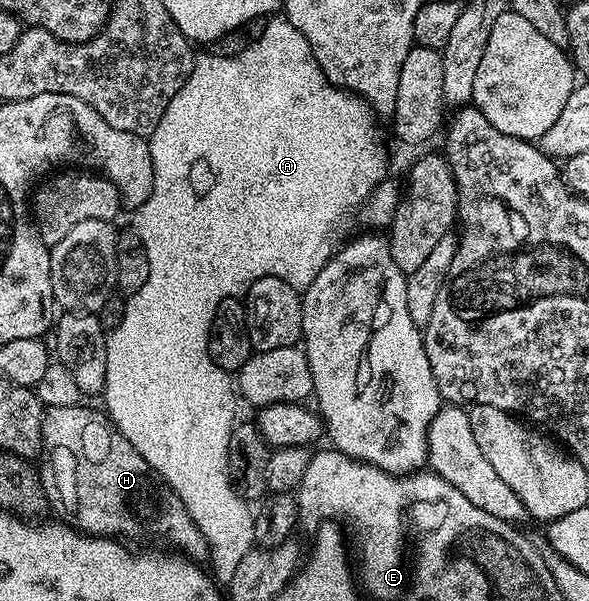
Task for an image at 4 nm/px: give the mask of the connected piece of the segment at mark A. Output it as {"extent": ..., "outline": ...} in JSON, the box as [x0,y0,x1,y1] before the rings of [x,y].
{"extent":[101,16,389,583],"outline":[[[275,16],[270,19],[267,30],[264,34],[258,35],[257,40],[252,41],[251,46],[245,52],[237,56],[221,56],[214,52],[208,54],[200,53],[195,60],[195,67],[185,80],[185,84],[179,90],[177,97],[171,101],[171,106],[161,116],[161,124],[151,133],[149,145],[151,147],[151,159],[153,160],[153,192],[149,192],[149,200],[141,204],[135,211],[135,226],[133,233],[145,244],[145,256],[149,256],[149,276],[145,284],[135,294],[126,299],[124,315],[121,322],[117,324],[115,330],[107,334],[107,355],[105,356],[105,384],[101,391],[101,397],[107,401],[105,413],[111,420],[112,426],[119,430],[141,452],[141,456],[151,466],[156,474],[160,474],[177,492],[181,504],[193,516],[193,522],[197,524],[199,531],[207,537],[207,548],[209,560],[219,569],[217,578],[220,583],[230,583],[233,572],[237,564],[241,564],[242,558],[256,545],[255,541],[255,515],[254,509],[250,510],[248,499],[242,497],[235,489],[231,481],[231,469],[229,469],[229,440],[231,431],[237,425],[235,418],[235,398],[237,402],[237,390],[233,385],[233,378],[228,371],[223,370],[211,358],[207,345],[211,339],[211,325],[213,316],[217,308],[226,298],[236,300],[242,299],[249,287],[257,280],[265,276],[273,276],[277,280],[285,280],[294,290],[300,292],[307,290],[313,280],[317,280],[317,272],[325,268],[325,264],[330,260],[333,253],[331,241],[335,238],[335,229],[343,222],[343,217],[347,213],[358,211],[380,182],[388,177],[389,168],[377,170],[379,174],[363,176],[363,174],[341,174],[347,176],[347,180],[363,184],[353,184],[353,186],[333,186],[331,180],[325,180],[325,172],[329,170],[325,162],[325,136],[327,130],[331,134],[331,158],[335,160],[337,156],[349,156],[349,158],[367,158],[367,154],[373,154],[373,158],[381,156],[379,152],[389,152],[385,142],[379,139],[379,134],[375,131],[376,115],[370,106],[362,98],[339,89],[332,85],[329,79],[323,74],[322,68],[317,64],[313,52],[309,48],[309,40],[293,28],[293,24],[287,21],[286,17]]]}

